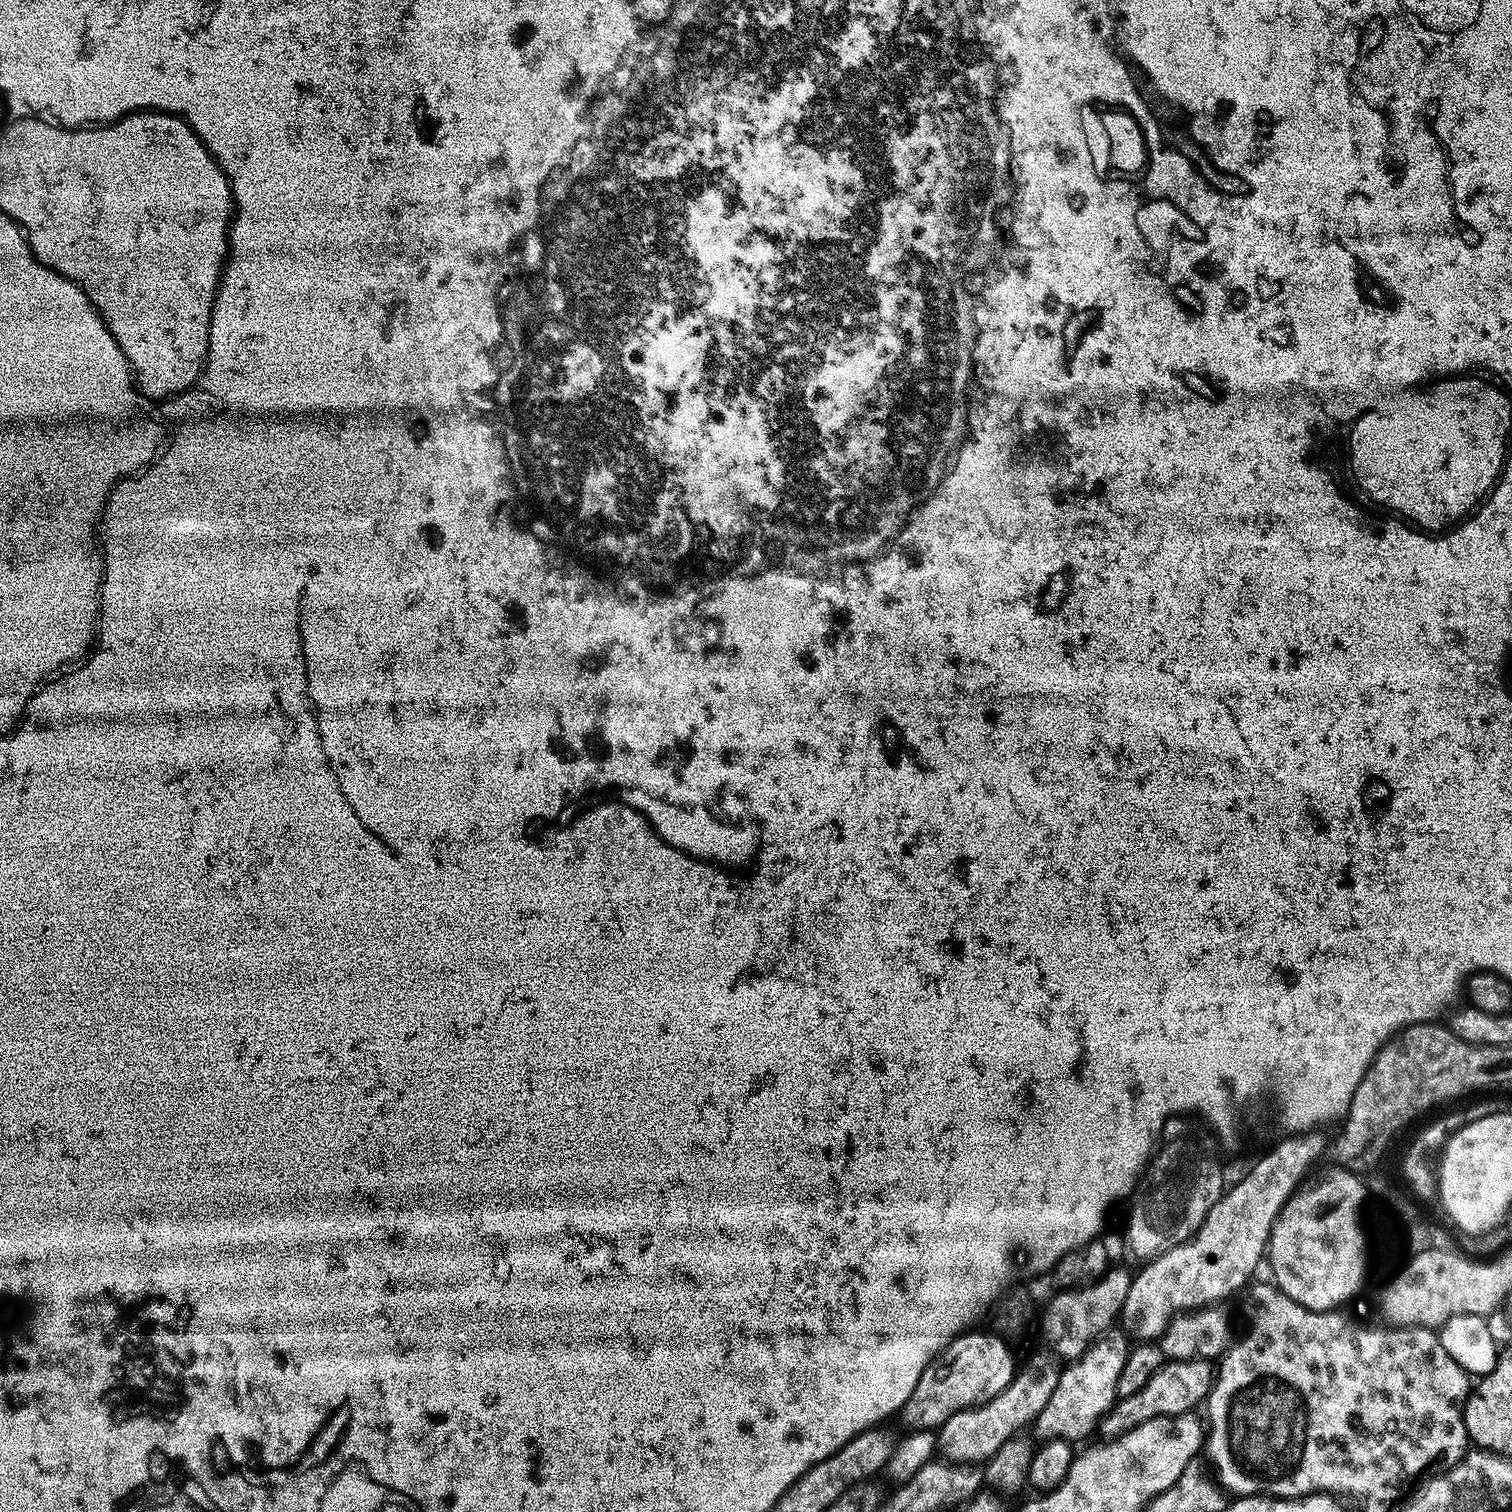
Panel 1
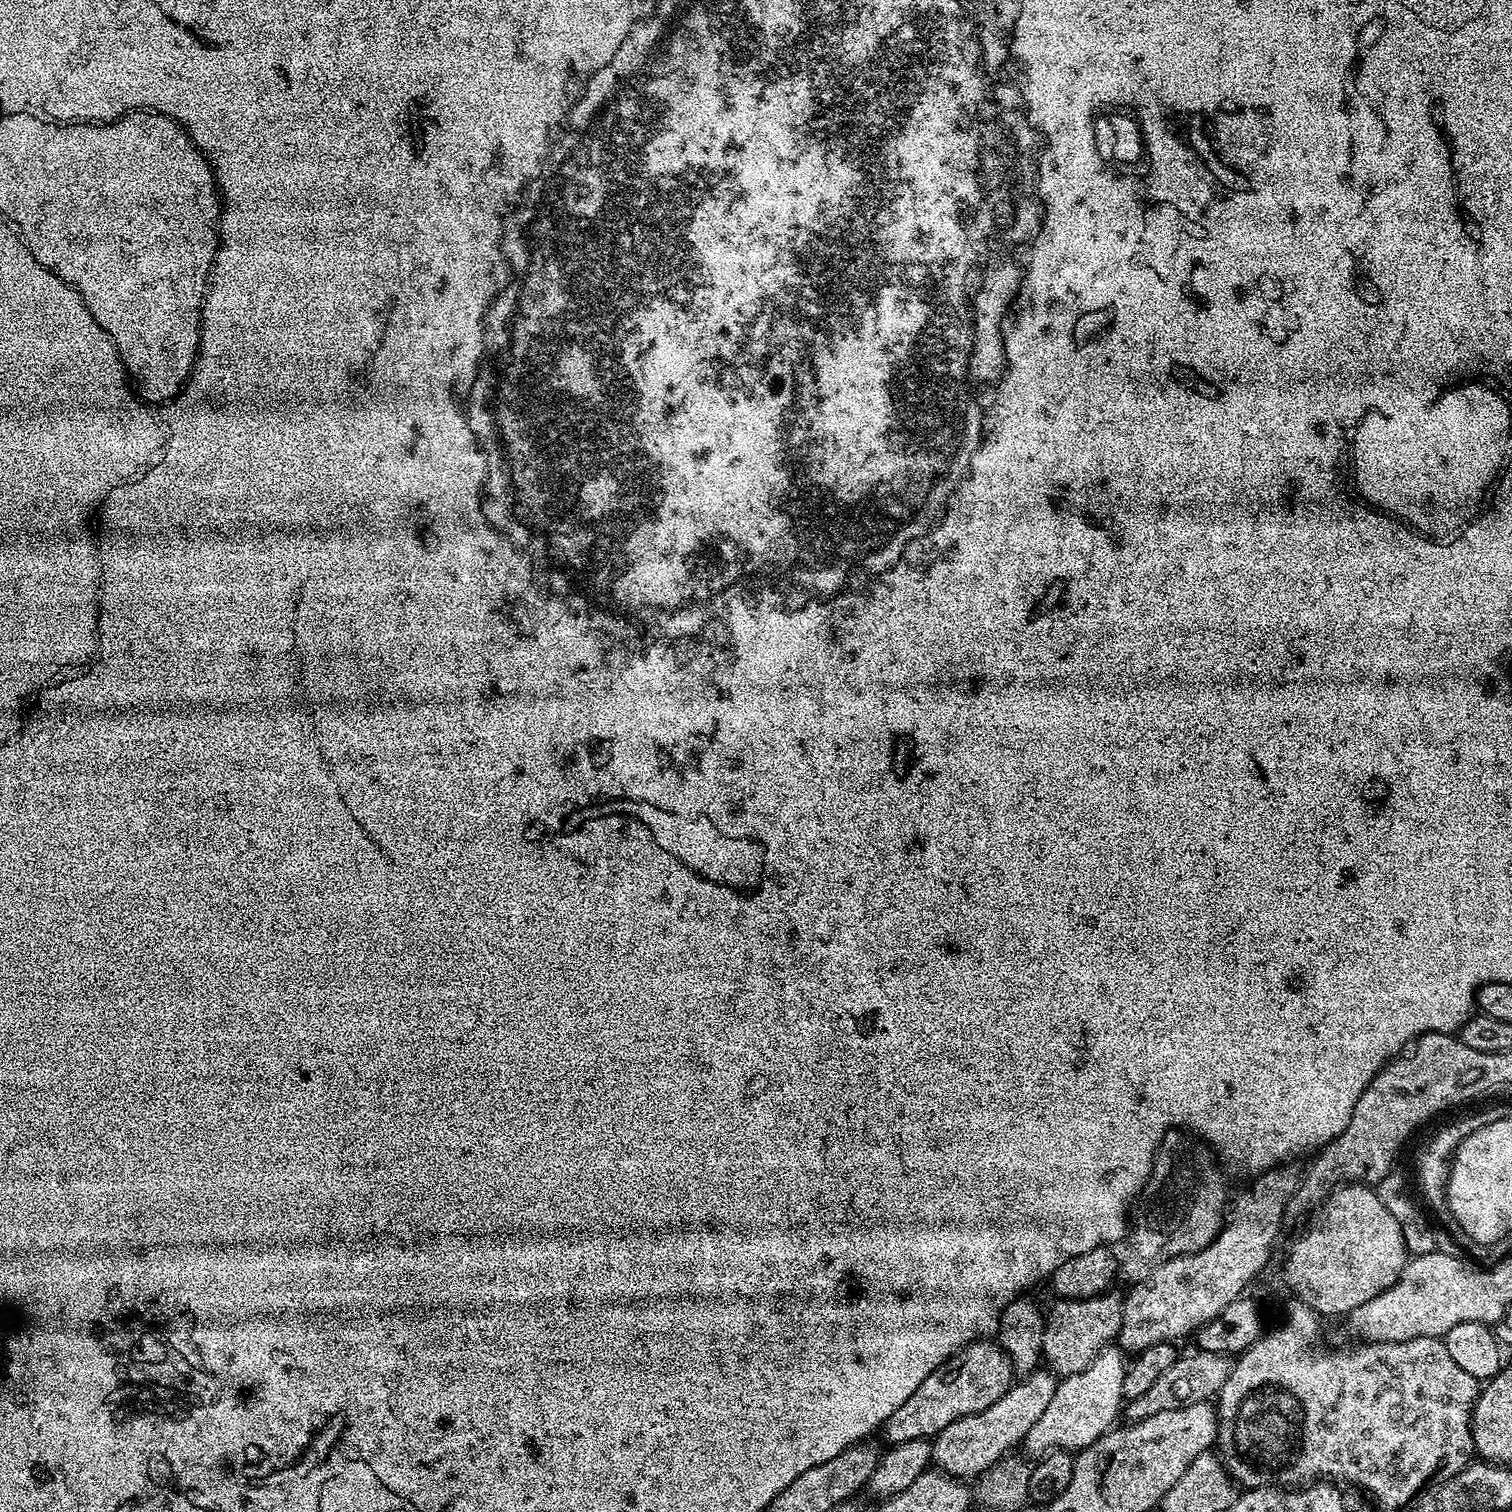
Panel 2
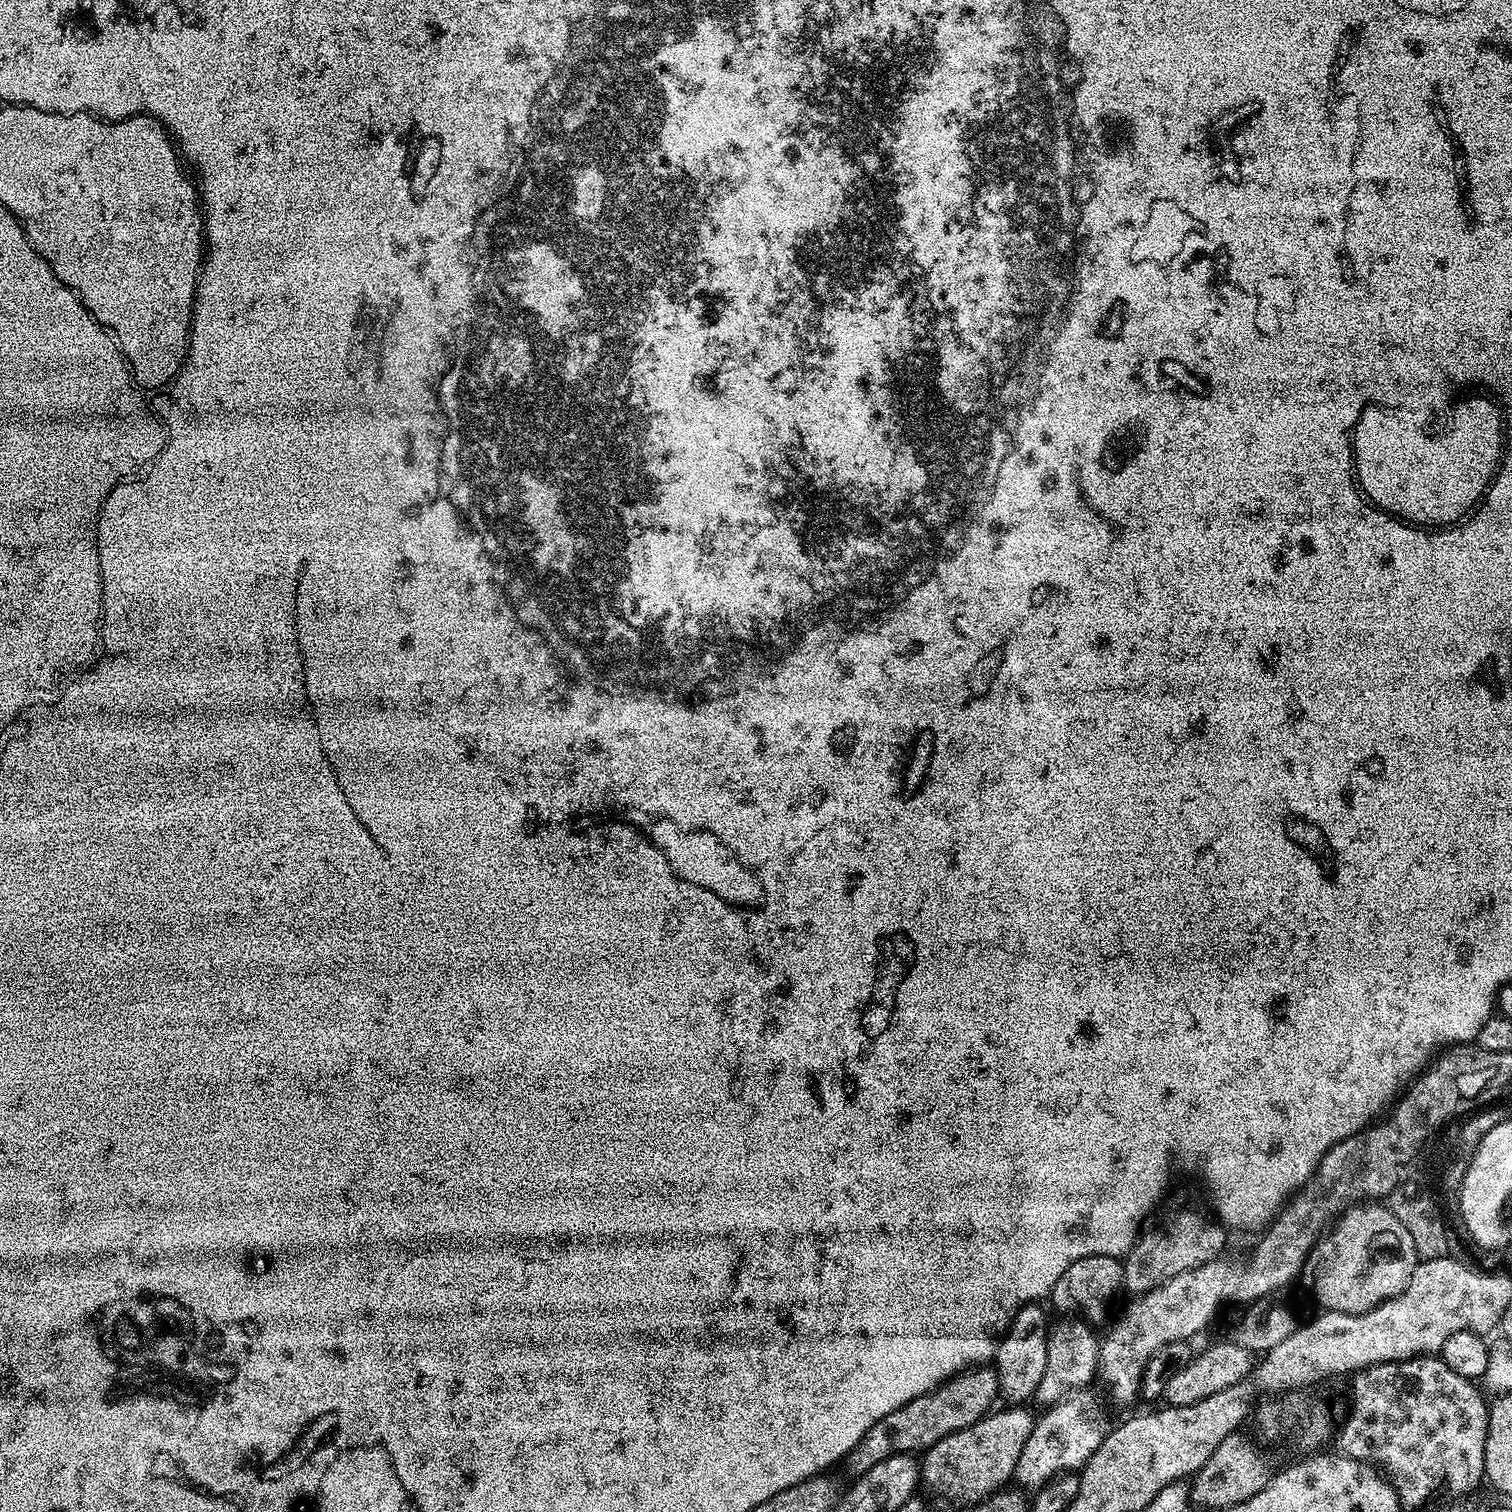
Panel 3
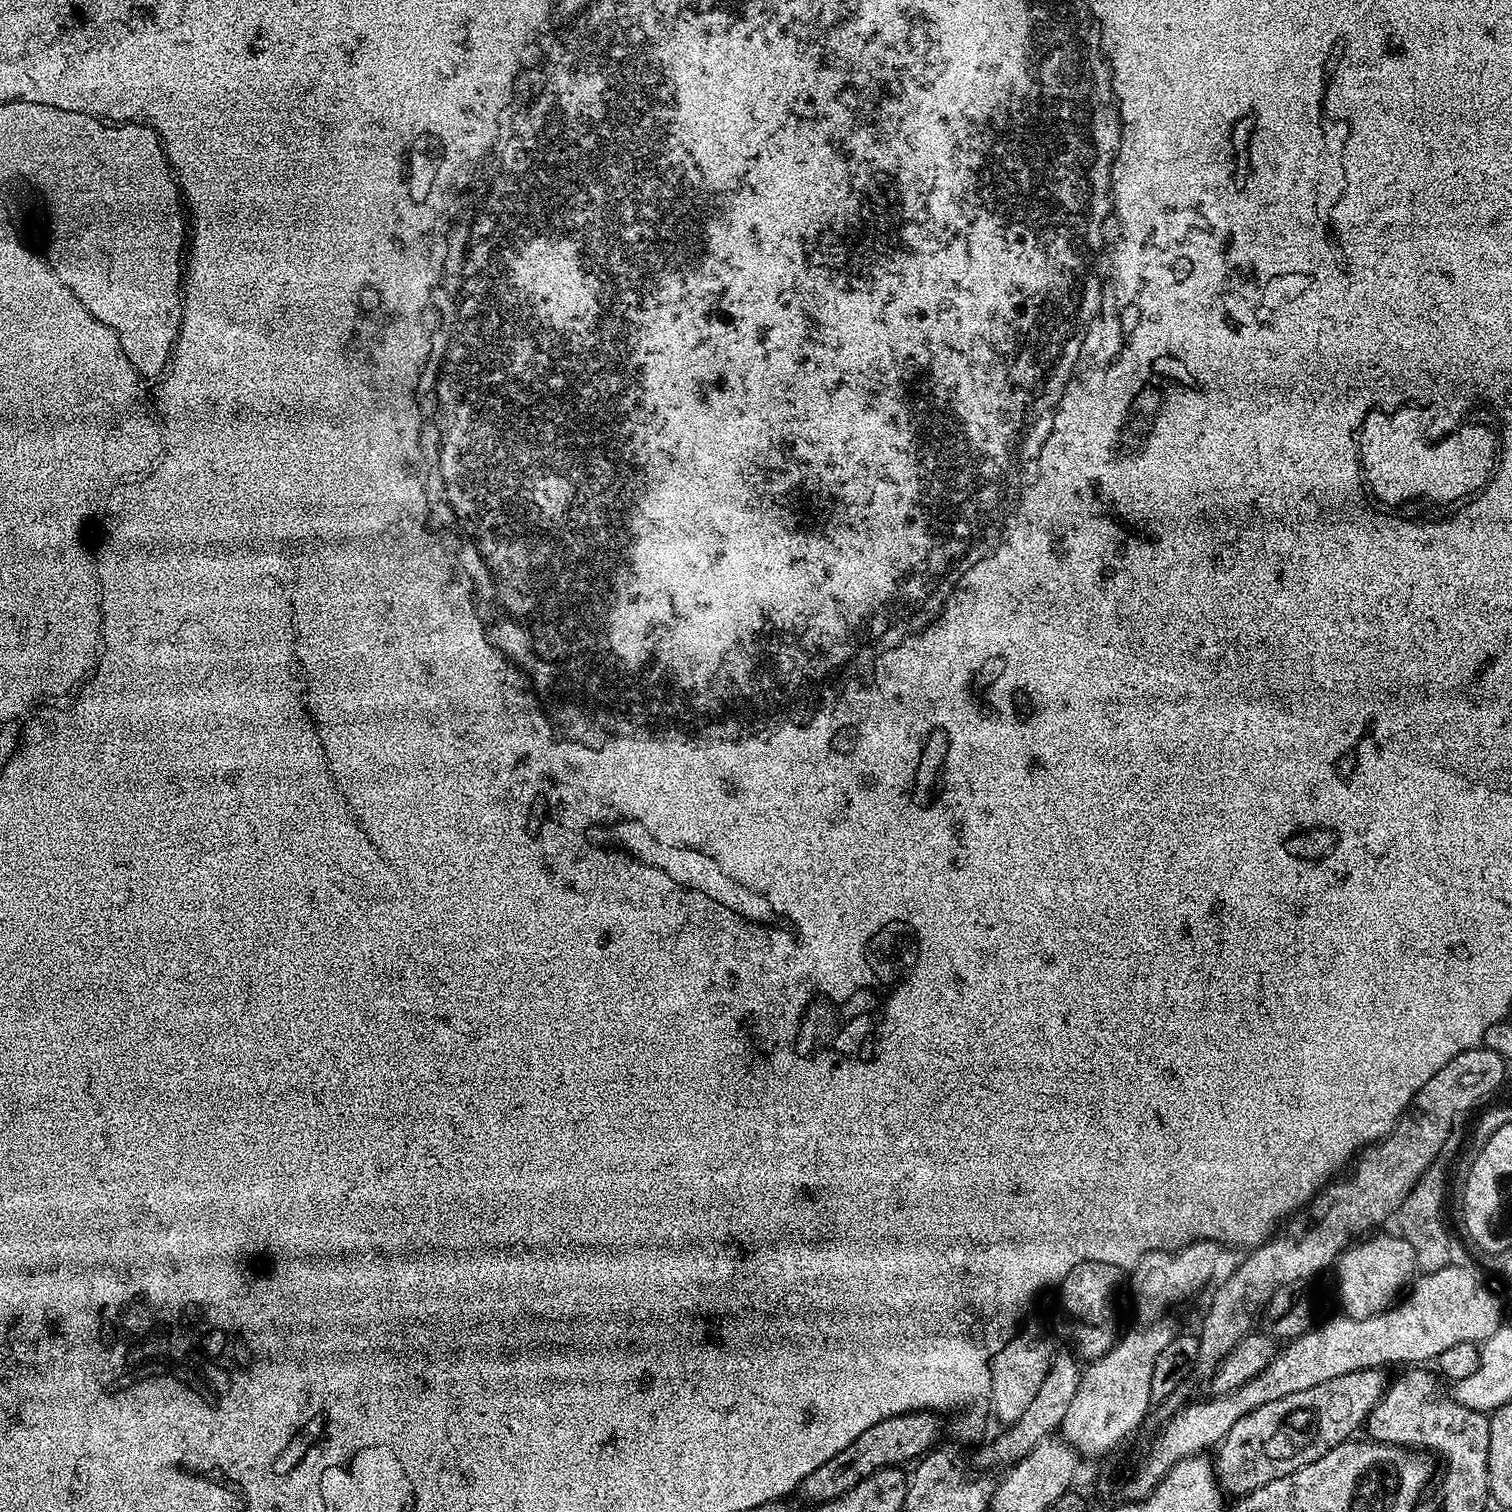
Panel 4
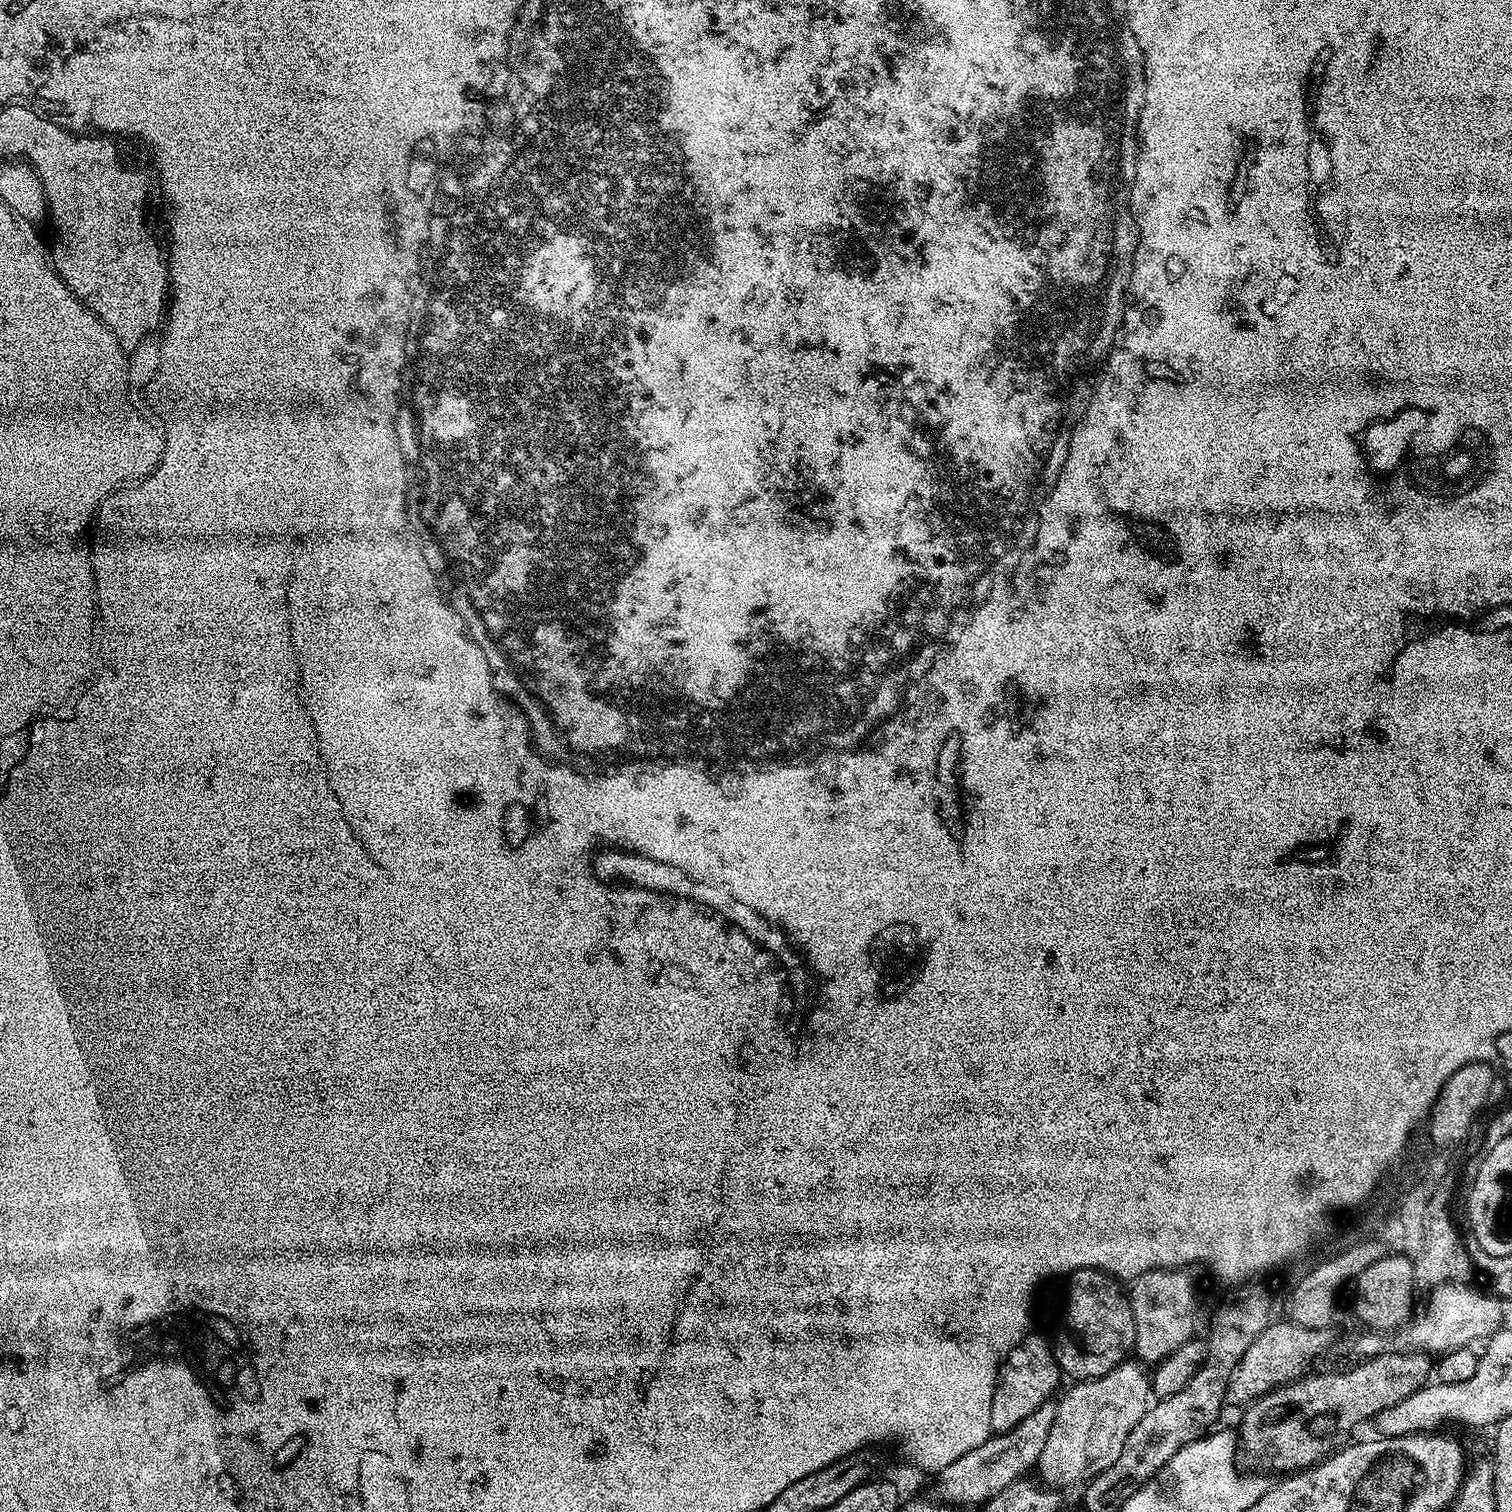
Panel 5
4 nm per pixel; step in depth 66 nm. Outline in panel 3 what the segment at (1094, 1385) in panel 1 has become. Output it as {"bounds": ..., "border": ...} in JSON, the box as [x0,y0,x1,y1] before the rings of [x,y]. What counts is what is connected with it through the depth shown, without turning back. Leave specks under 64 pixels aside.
{"bounds":[1014,1394,1106,1490],"border":[[[1073,1394],[1056,1401],[1045,1411],[1048,1413],[1044,1417],[1035,1421],[1032,1433],[1018,1454],[1014,1473],[1015,1483],[1021,1489],[1037,1490],[1059,1473],[1075,1473],[1083,1469],[1084,1463],[1104,1441],[1106,1427],[1095,1416],[1096,1404],[1090,1397],[1082,1395],[1086,1394]]]}

